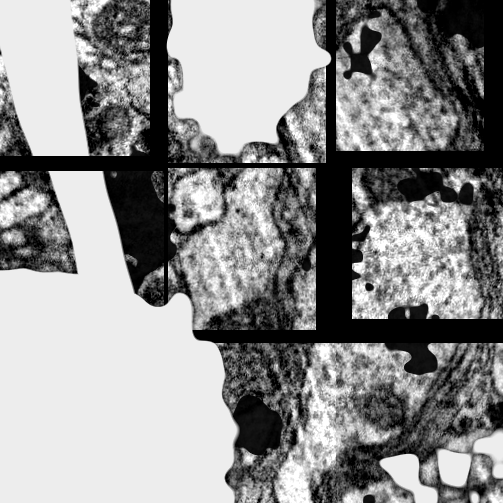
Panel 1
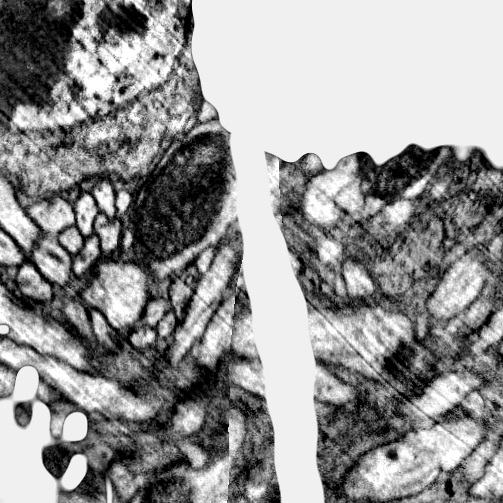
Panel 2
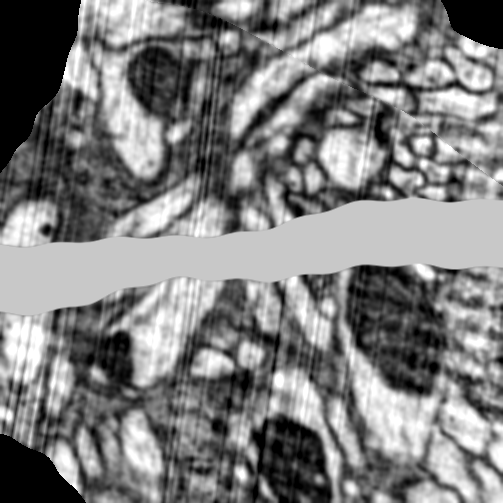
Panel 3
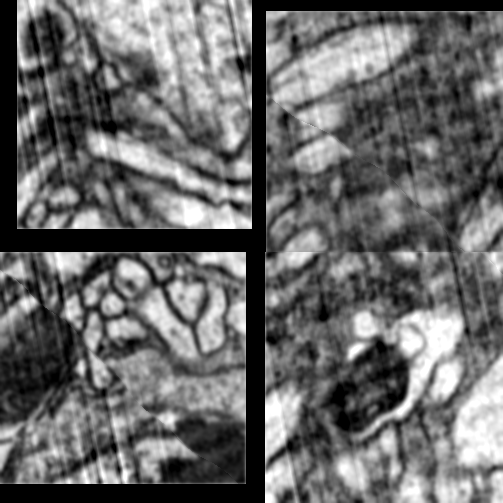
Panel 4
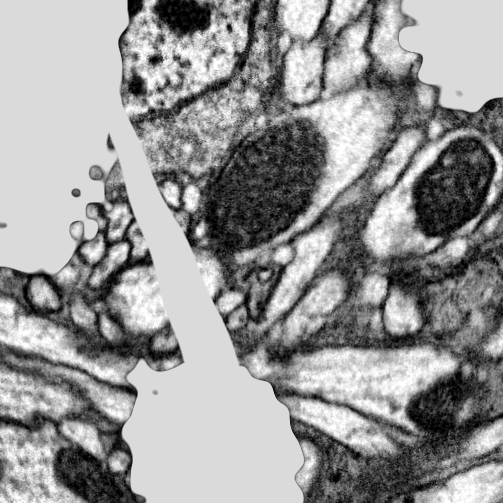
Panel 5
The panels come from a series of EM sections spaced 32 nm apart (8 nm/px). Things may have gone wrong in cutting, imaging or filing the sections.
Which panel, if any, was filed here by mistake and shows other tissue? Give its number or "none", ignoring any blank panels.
1

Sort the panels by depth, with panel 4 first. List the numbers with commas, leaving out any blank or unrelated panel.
4, 2, 3, 5

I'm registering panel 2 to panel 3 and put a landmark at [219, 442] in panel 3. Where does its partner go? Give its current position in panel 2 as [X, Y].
[419, 222]

